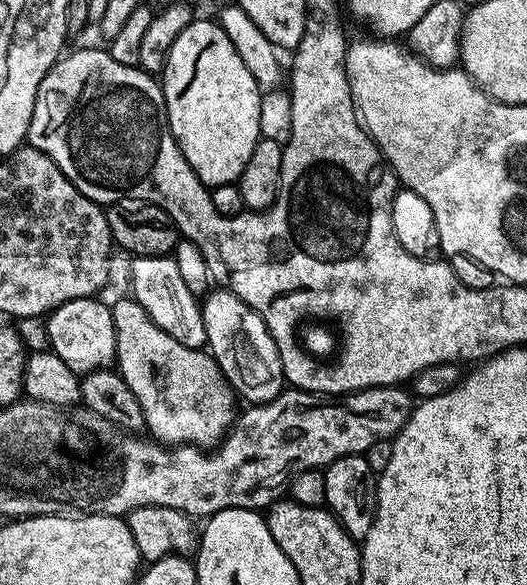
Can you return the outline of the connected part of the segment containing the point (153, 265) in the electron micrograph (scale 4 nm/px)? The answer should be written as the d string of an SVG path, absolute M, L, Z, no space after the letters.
M140 255L132 258L130 294L149 313L149 317L158 327L165 329L173 341L181 341L186 347L202 348L207 341L207 330L203 324L203 312L200 300L189 291L177 269L177 261L173 257L158 255L145 257Z

